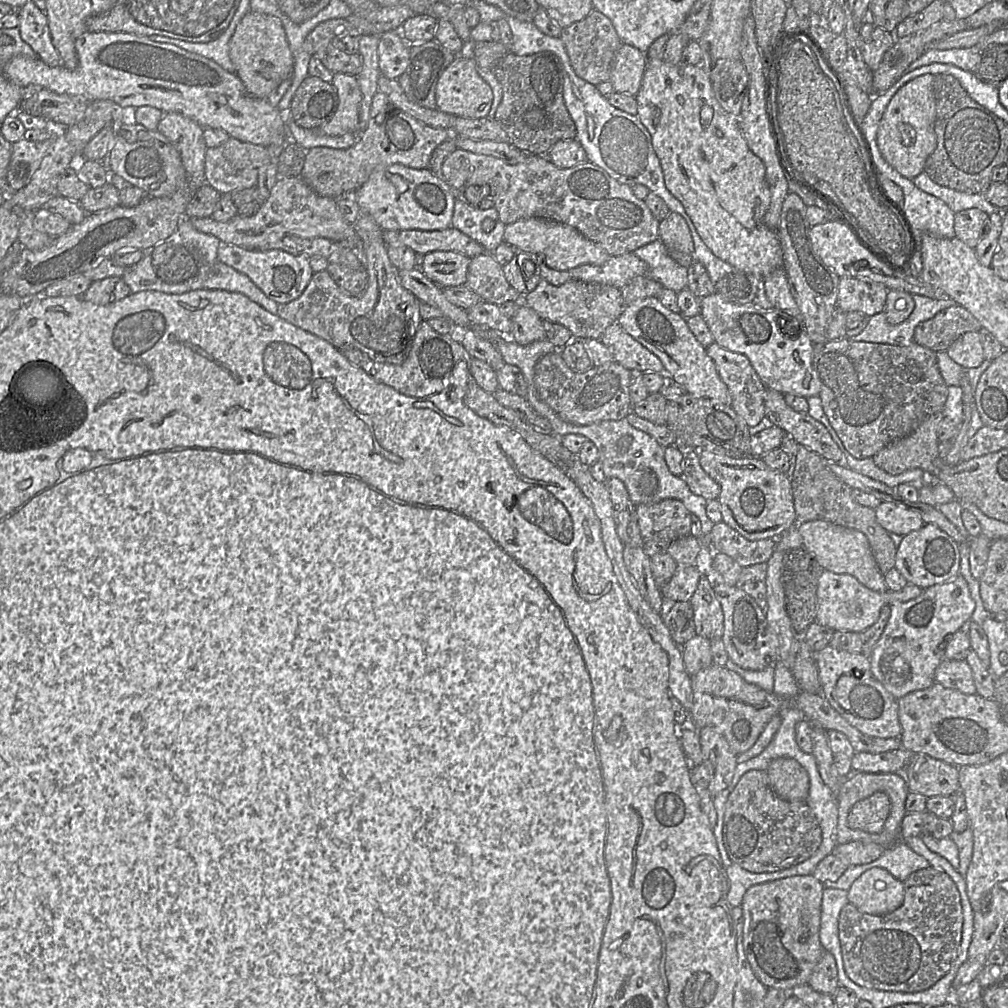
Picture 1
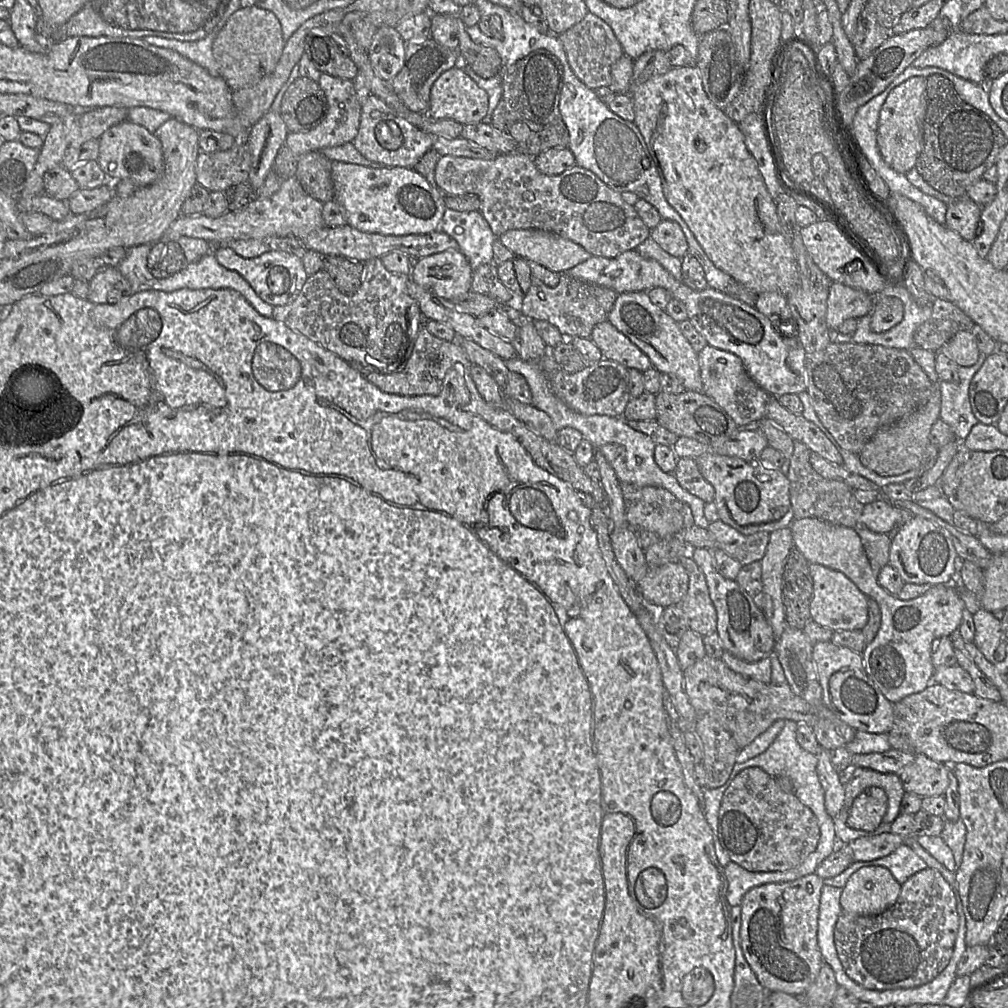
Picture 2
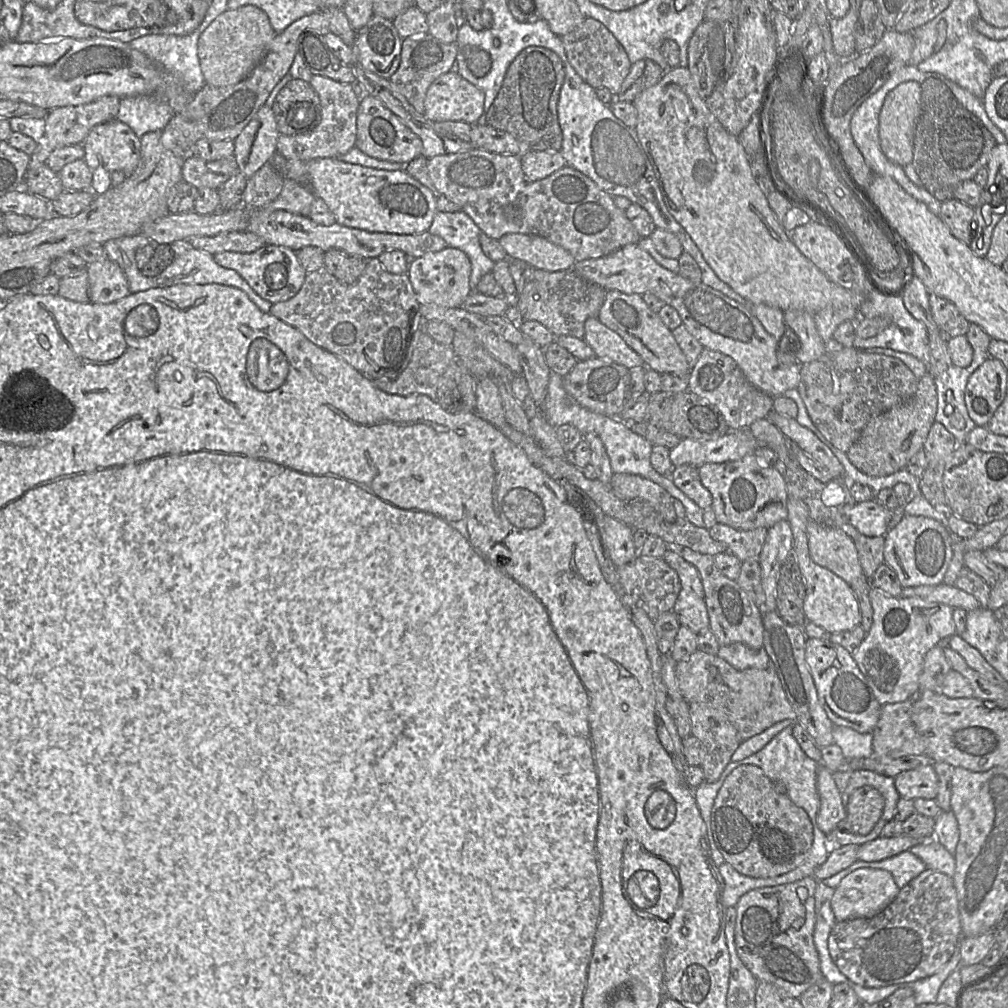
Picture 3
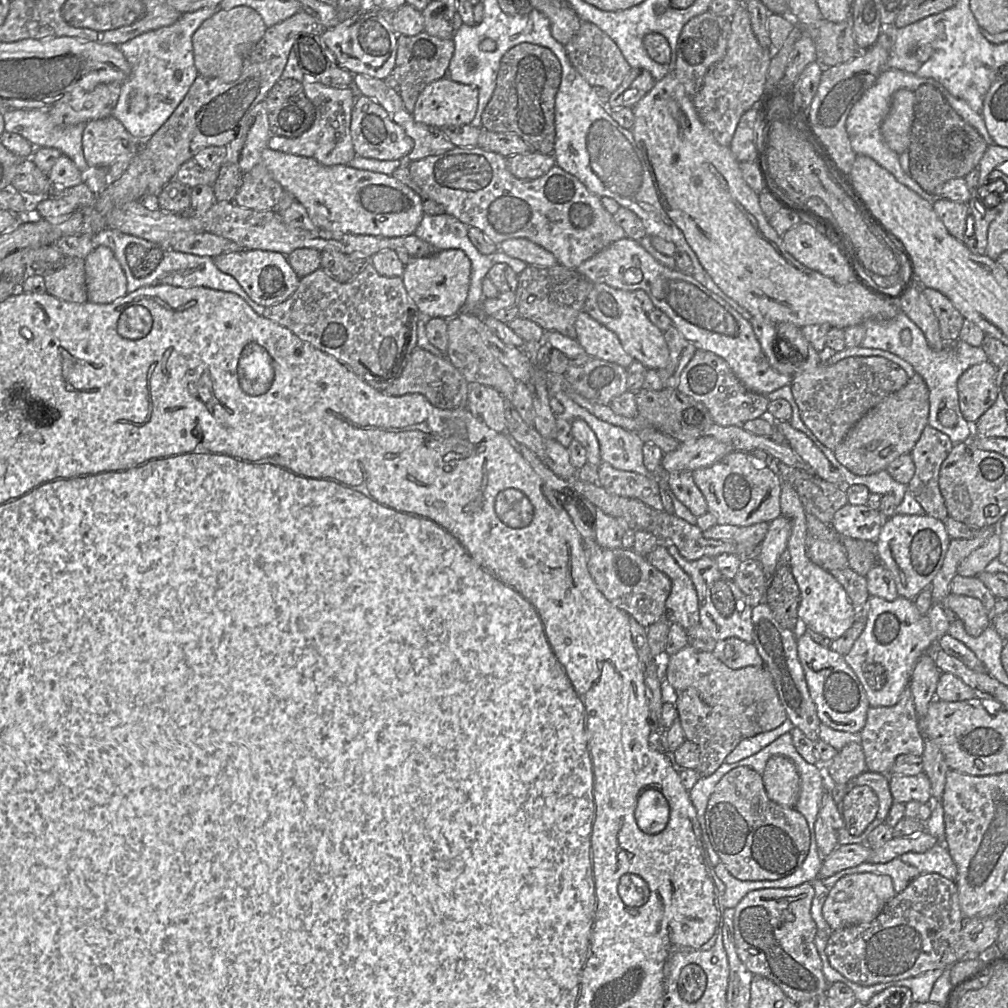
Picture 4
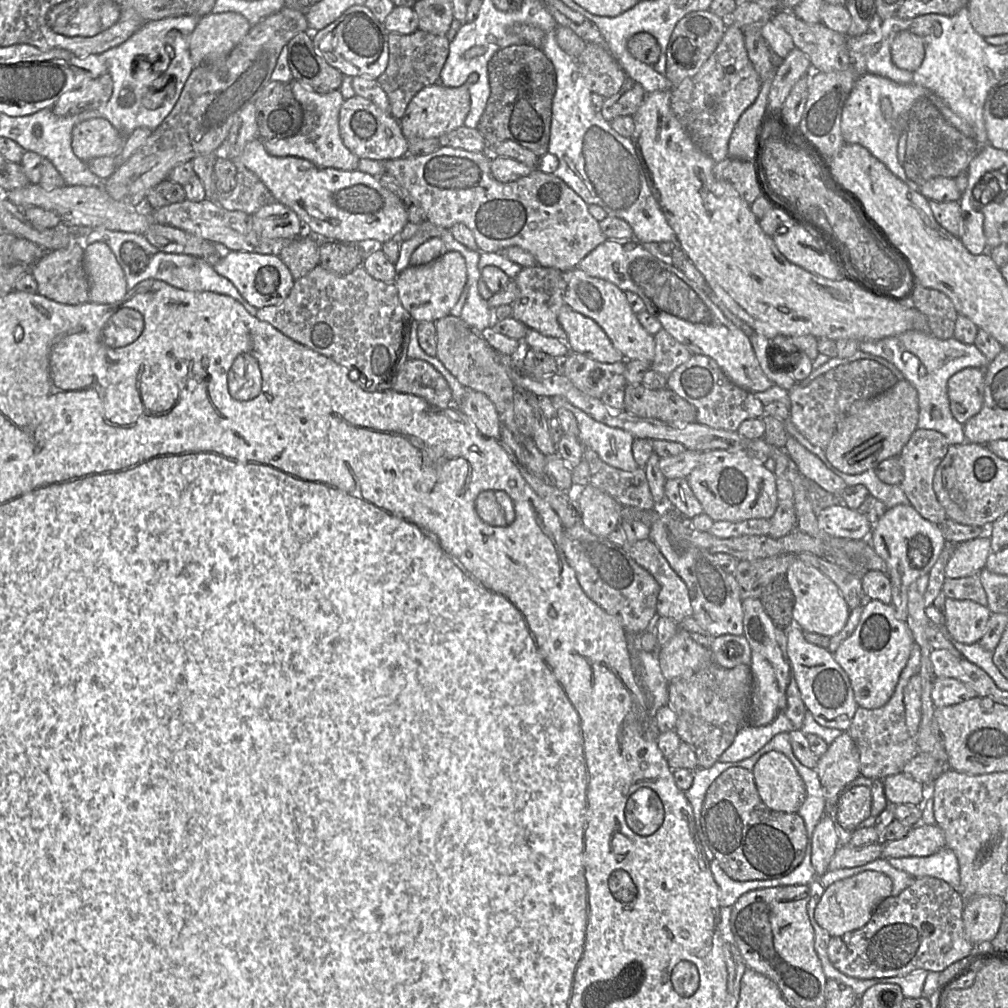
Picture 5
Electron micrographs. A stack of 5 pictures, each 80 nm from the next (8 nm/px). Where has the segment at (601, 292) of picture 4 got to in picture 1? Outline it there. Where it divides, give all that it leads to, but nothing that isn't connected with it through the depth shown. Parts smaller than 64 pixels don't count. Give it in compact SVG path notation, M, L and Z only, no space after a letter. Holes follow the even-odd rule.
M657 297L640 299L625 306L617 323L661 360L665 373L682 386L686 393L730 405L728 388L721 380L706 348L695 338L687 320L679 313L667 309Z

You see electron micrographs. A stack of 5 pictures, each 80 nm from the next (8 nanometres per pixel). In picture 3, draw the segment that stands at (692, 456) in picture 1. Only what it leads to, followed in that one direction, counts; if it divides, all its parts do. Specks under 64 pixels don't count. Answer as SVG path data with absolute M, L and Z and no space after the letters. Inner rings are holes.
M683 464L673 467L670 476L673 483L700 508L706 509L712 505L712 495L705 488L699 477L699 467Z

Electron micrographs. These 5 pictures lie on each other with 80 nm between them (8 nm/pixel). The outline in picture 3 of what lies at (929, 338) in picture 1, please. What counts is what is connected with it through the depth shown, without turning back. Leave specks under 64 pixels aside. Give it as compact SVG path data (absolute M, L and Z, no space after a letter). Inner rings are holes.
M930 293L929 303L934 322L947 342L953 337L967 333L970 322L958 311L952 302Z

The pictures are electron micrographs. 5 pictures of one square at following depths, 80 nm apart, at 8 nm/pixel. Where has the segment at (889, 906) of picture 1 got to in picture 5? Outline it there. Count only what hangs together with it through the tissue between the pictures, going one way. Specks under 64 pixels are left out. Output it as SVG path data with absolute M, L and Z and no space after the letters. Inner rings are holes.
M863 871L828 886L816 906L814 918L831 937L842 936L865 926L877 905L891 896L891 892L892 880L888 875L876 871Z

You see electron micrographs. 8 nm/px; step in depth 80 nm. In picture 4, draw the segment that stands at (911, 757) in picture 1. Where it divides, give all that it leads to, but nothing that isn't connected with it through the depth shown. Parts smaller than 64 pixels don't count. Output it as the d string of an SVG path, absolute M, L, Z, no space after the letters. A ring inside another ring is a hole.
M924 772L917 775L889 775L890 791L895 802L918 801L928 803L932 797L930 780Z

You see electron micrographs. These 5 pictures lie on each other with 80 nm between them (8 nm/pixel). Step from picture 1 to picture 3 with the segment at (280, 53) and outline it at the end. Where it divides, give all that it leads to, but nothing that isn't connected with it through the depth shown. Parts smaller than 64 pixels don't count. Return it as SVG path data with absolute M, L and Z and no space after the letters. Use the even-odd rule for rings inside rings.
M254 5L226 10L218 15L198 39L197 53L205 82L226 87L245 79L262 61L276 34L267 14Z

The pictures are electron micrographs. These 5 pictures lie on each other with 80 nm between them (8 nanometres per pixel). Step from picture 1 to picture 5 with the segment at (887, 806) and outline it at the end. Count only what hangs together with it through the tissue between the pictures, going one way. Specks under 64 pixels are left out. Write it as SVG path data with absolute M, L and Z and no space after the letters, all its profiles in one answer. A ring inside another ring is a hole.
M849 785L837 796L836 822L845 831L854 831L870 816L871 790L864 785Z

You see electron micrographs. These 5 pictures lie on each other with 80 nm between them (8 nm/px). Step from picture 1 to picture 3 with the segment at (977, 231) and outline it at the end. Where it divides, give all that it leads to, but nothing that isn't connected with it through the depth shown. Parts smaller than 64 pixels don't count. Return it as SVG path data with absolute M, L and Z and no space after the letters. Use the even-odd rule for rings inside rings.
M952 198L942 202L939 217L955 238L969 245L974 232L974 207Z

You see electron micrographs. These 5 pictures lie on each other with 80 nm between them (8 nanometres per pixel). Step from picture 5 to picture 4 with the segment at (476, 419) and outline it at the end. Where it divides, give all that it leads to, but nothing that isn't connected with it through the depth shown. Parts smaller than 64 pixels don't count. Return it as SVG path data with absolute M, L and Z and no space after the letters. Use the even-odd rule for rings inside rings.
M469 383L466 409L490 429L507 432L507 401L492 387Z

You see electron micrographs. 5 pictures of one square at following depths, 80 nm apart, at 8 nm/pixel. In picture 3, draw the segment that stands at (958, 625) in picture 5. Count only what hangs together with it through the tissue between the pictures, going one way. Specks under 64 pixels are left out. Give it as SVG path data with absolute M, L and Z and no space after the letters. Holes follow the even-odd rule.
M943 582L937 585L921 585L902 588L903 597L920 597L930 602L938 602L961 608L969 612L979 607L978 600L971 594Z

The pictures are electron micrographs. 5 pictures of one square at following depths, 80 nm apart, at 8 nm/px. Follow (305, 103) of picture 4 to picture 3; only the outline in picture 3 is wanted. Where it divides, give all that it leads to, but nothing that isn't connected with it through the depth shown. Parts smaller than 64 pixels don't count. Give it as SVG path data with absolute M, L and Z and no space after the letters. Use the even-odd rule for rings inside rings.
M301 79L290 80L277 94L271 109L282 135L306 134L321 121L319 95Z

